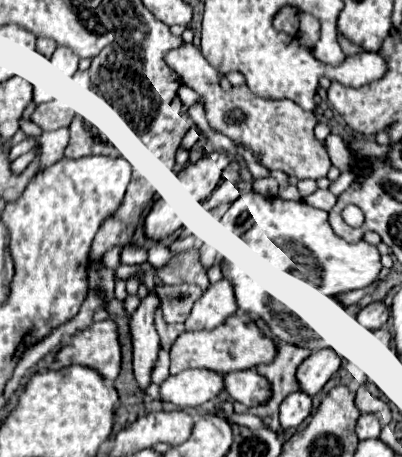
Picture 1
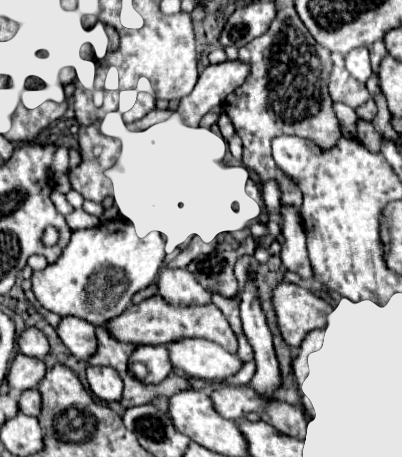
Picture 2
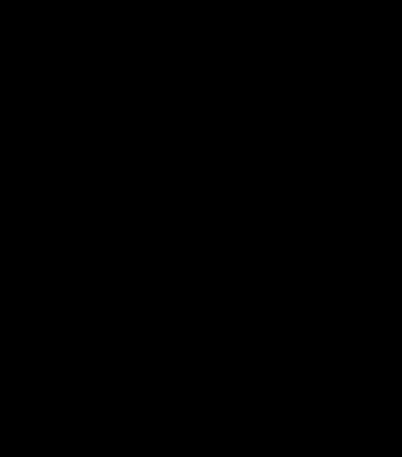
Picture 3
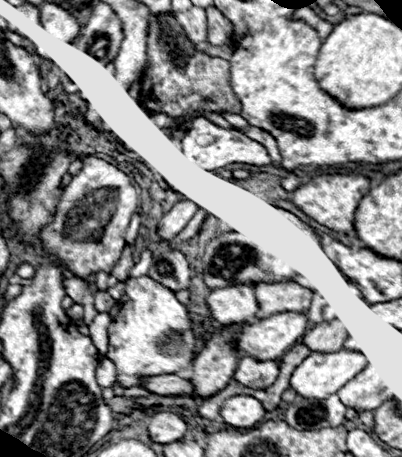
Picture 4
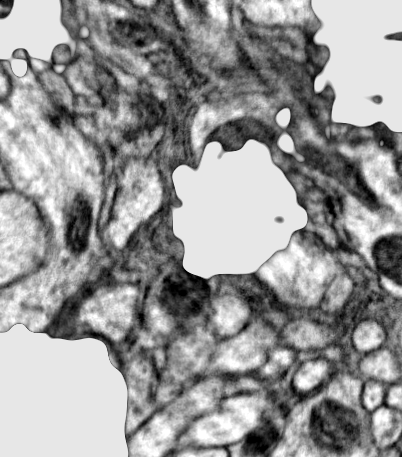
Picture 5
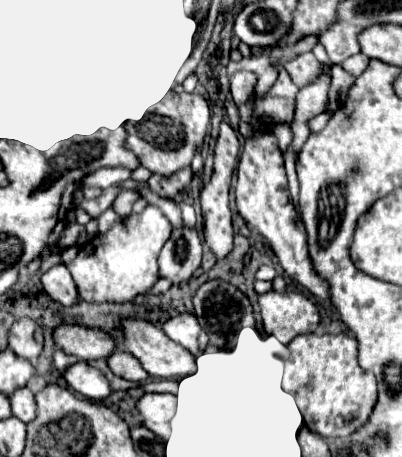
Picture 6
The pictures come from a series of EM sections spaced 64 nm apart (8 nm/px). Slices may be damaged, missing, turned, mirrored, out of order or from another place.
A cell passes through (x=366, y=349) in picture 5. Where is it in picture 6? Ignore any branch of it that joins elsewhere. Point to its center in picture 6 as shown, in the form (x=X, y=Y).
(x=25, y=338)

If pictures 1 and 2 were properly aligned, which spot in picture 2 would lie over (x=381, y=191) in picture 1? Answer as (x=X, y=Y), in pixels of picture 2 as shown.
(x=15, y=207)

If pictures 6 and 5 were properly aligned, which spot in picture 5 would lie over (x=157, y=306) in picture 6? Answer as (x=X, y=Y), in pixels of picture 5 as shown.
(x=253, y=294)

